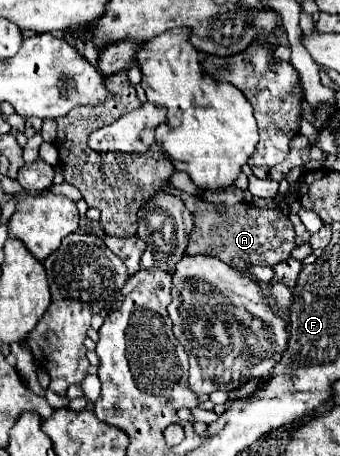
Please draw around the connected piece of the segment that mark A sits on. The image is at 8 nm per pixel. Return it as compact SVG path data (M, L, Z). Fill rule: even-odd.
M176 189L176 195L182 197L188 211L194 215L194 223L196 223L188 243L188 255L200 255L200 253L212 255L234 269L244 269L248 263L272 267L280 261L286 261L292 249L296 247L294 227L282 211L260 209L254 205L238 203L234 207L226 207L226 211L220 213L212 203L202 201L200 197L182 193L178 189Z

